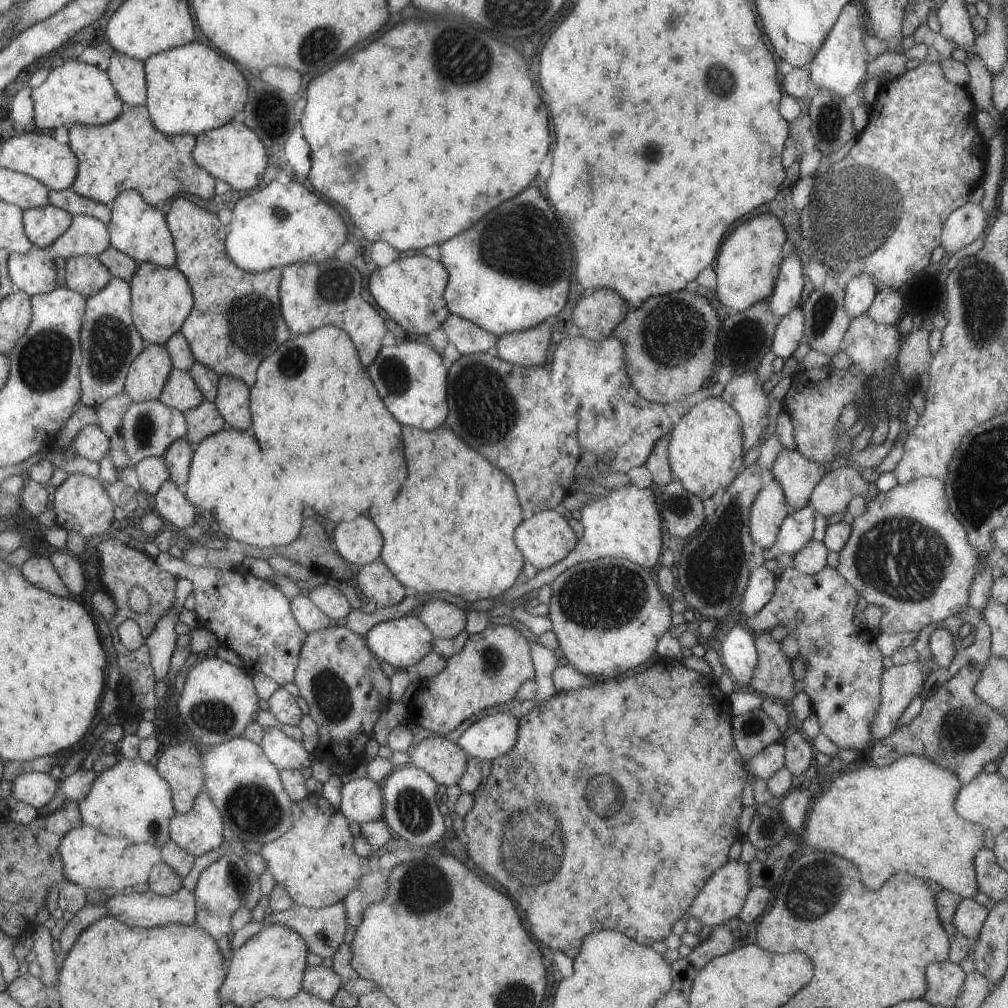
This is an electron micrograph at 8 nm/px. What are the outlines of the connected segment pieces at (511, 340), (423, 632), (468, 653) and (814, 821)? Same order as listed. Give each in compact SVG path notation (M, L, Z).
M543 321L533 328L500 334L492 353L501 360L522 367L536 367L545 363L549 348L549 326Z
M404 616L377 623L365 634L368 649L379 661L404 670L432 650L434 636L419 617Z
M489 624L485 630L471 633L463 648L457 654L447 658L444 668L437 676L429 677L423 681L419 690L407 704L408 722L410 725L427 728L431 734L439 736L447 734L479 710L513 700L515 692L526 680L533 680L533 665L531 665L528 640L511 625Z
M902 755L897 761L891 762L887 767L876 767L874 764L869 764L864 761L861 765L858 765L856 770L840 773L835 779L832 779L831 782L824 781L823 789L825 792L823 796L819 796L816 800L811 800L811 806L808 810L804 825L804 834L802 835L802 848L806 850L810 848L829 851L838 857L853 862L853 864L861 870L861 882L863 882L865 888L869 888L869 890L879 890L881 884L883 884L893 872L899 872L899 870L901 870L901 872L907 872L907 874L911 876L919 876L919 878L923 878L923 880L935 882L935 884L939 884L939 886L942 886L949 892L958 894L958 896L963 899L971 899L978 890L973 859L977 851L984 846L982 834L985 829L972 822L964 821L955 812L954 800L961 785L958 778L955 777L953 773L950 773L950 770L942 769L927 757Z

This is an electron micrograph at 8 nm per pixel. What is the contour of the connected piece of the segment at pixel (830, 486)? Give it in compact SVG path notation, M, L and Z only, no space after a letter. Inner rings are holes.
M840 467L835 470L829 470L815 483L808 502L814 509L815 513L821 513L826 519L832 514L843 514L846 511L848 502L854 496L862 496L869 502L878 491L874 483L864 481L855 468Z

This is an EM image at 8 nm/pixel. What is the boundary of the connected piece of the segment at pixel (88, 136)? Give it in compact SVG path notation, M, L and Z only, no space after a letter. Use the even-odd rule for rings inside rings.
M134 106L127 108L125 112L102 125L78 125L68 128L69 148L78 160L78 171L73 184L69 189L60 191L48 191L49 205L65 210L73 215L89 215L103 224L110 221L110 207L112 200L124 190L136 190L141 198L152 207L159 202L165 202L167 198L175 194L193 194L199 198L213 198L213 182L215 179L201 167L198 167L191 156L191 151L196 143L196 135L164 135L159 132L149 118L146 106Z

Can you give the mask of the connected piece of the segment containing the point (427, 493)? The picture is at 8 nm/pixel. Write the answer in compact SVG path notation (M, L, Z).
M401 426L401 432L409 474L413 476L407 476L407 480L397 488L389 502L369 508L369 518L382 536L379 560L413 593L436 595L444 590L469 603L499 596L515 584L515 578L525 561L513 538L515 528L523 519L522 508L511 480L501 470L493 468L475 450L465 446L445 426L433 432Z

